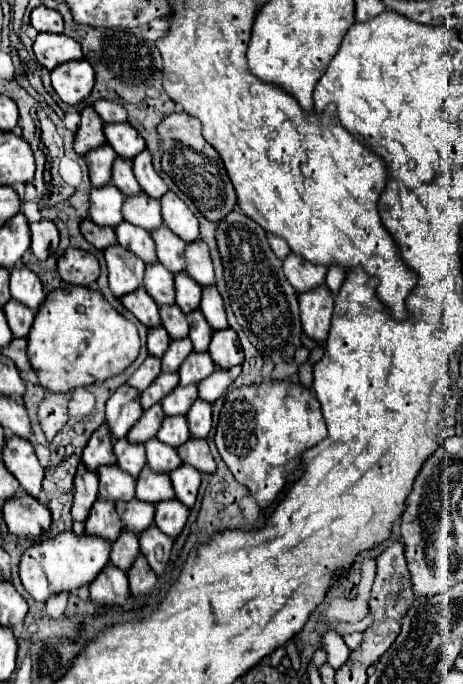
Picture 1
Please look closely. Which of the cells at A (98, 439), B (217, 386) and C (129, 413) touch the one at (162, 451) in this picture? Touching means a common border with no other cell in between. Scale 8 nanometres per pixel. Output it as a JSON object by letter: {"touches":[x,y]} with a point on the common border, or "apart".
{"A":"apart","B":"apart","C":"apart"}

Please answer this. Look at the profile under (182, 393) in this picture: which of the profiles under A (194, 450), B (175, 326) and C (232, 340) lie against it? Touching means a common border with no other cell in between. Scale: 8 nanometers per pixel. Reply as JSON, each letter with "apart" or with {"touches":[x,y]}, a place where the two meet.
{"A":"apart","B":"apart","C":"apart"}

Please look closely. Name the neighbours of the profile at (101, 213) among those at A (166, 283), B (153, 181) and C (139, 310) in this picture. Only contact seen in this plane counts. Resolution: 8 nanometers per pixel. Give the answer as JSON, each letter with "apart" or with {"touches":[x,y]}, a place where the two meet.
{"A":"apart","B":"apart","C":"apart"}

